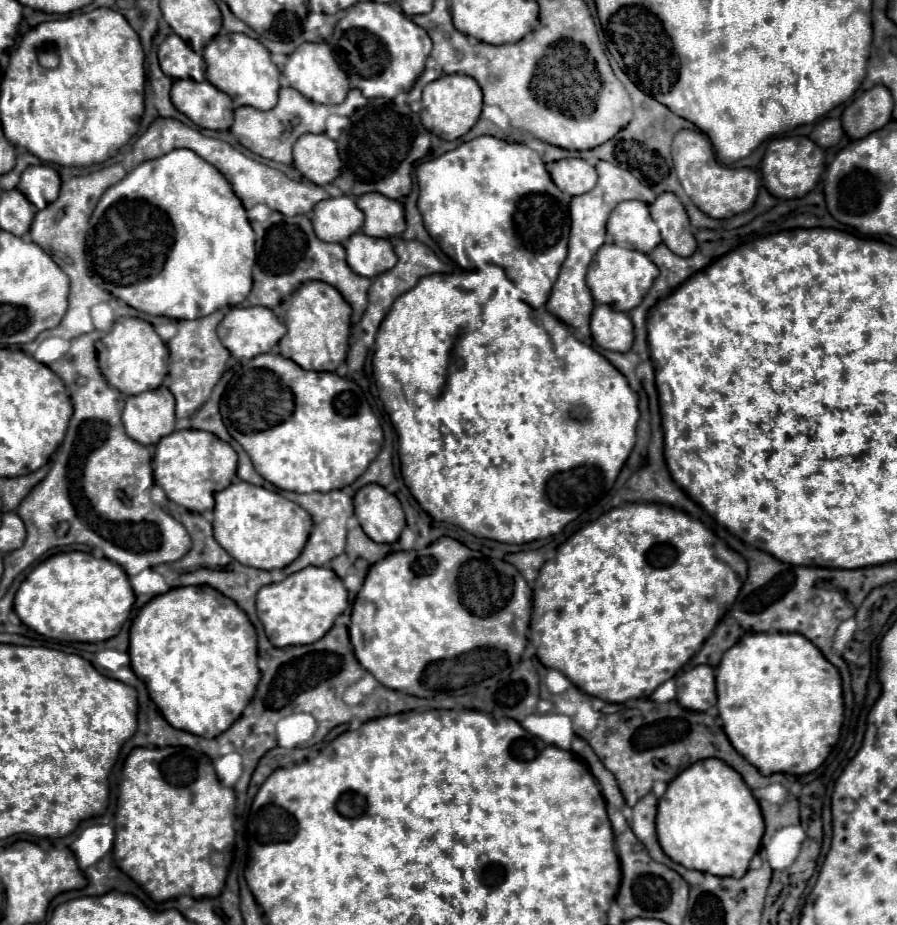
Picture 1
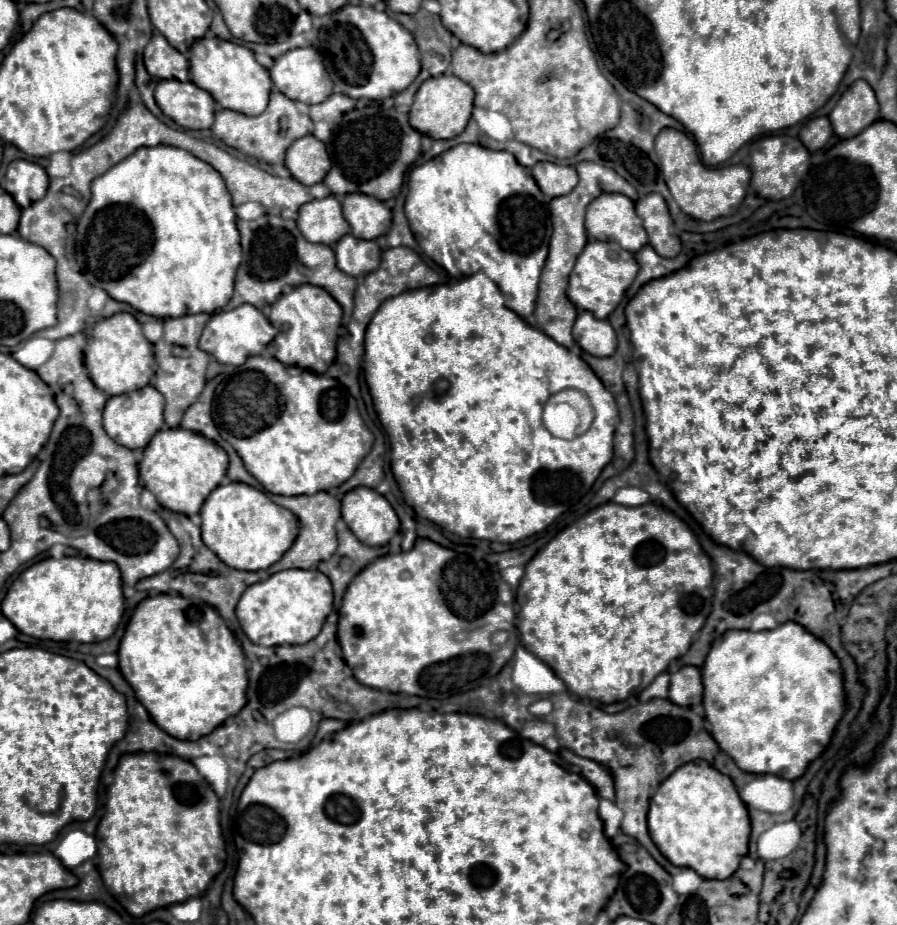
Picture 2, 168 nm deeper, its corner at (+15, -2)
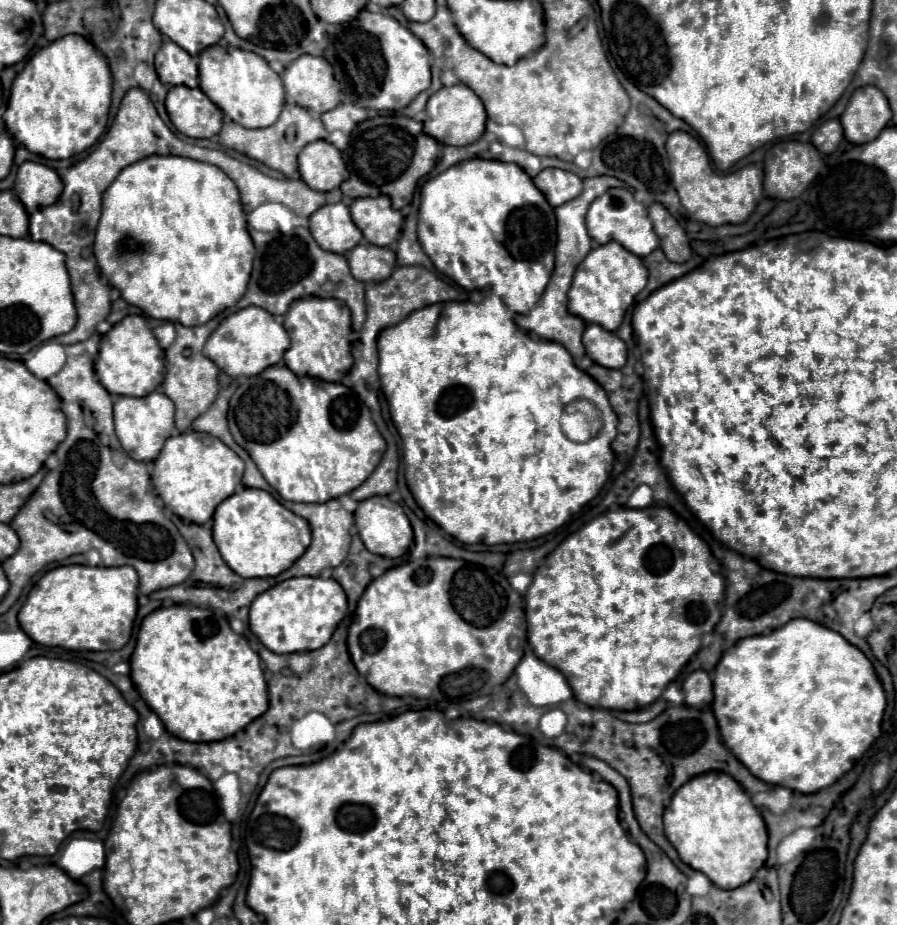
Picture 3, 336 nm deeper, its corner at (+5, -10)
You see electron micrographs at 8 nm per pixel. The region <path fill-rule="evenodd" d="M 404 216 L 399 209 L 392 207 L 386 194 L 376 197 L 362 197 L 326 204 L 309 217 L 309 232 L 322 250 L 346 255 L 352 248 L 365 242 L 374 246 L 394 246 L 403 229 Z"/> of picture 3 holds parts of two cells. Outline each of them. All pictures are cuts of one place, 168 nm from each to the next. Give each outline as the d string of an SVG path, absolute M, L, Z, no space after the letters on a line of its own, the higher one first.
M389 196L355 198L349 202L349 210L365 243L381 247L396 244L403 229L404 216L399 209L392 207Z
M346 201L326 204L309 217L309 232L322 250L346 255L352 248L364 242L362 231L354 224Z

